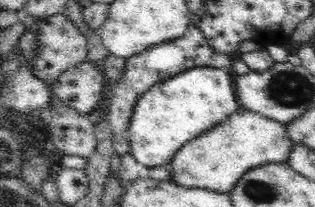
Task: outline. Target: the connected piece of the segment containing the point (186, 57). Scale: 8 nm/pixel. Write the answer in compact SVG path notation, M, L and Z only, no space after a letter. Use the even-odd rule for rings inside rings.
M193 25L189 27L185 35L182 35L182 38L155 45L155 47L148 49L146 52L138 53L138 55L133 55L133 57L126 59L122 78L117 81L110 95L110 105L106 115L106 120L110 122L112 134L114 137L126 134L134 103L154 83L164 82L166 79L194 67L218 67L227 71L233 65L234 59L235 55L227 56L214 52L209 47L204 35Z

